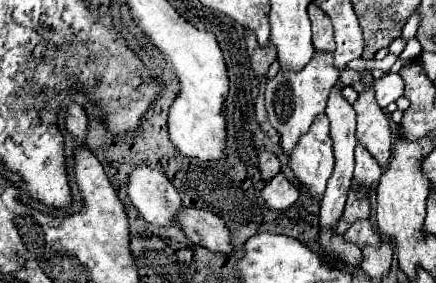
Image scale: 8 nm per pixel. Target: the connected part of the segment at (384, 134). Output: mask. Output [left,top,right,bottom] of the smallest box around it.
[354,71,392,169]

